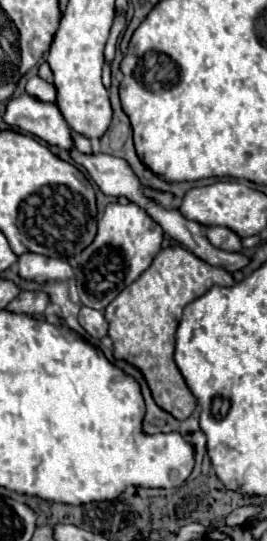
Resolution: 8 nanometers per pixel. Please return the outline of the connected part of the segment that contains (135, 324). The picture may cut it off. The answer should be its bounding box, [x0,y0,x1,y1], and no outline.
[104,246,234,420]

